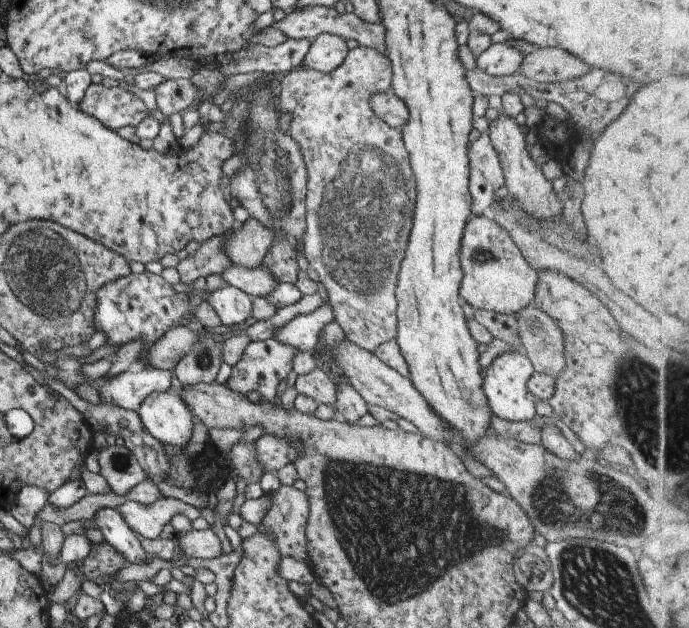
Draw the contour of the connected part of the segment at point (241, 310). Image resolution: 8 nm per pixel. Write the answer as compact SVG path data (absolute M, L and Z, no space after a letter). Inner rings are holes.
M225 286L209 294L207 304L214 308L219 320L225 326L239 324L251 314L251 297L242 290Z

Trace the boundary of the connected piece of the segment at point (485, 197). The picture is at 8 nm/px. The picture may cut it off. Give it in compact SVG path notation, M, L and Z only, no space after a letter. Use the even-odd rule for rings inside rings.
M482 132L466 149L468 158L468 189L471 195L470 214L481 215L495 202L494 192L502 187L502 168L488 134Z

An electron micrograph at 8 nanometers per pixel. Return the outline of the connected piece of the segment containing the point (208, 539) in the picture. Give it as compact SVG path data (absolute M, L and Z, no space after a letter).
M210 527L196 531L191 529L176 538L186 561L212 559L221 555L221 542Z

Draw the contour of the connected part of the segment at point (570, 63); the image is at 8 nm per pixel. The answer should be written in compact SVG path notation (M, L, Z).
M537 47L523 57L519 72L540 83L559 83L579 78L591 70L574 54L557 47Z

